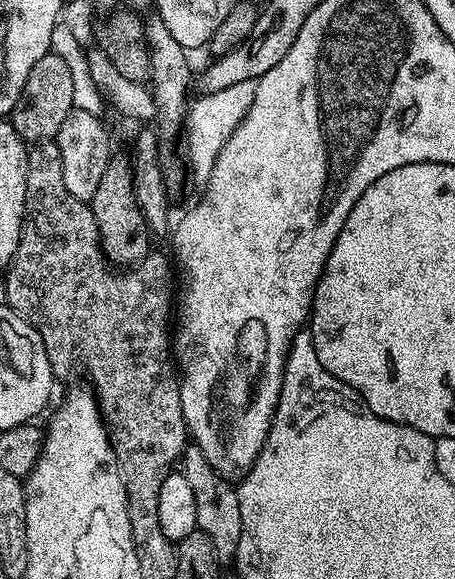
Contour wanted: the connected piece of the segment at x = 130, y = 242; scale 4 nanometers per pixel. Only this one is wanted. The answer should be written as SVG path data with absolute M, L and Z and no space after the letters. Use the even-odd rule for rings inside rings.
M110 156L107 171L103 171L103 179L99 179L99 187L95 190L91 202L93 222L97 225L101 250L105 258L114 267L132 267L138 261L148 257L151 252L149 237L151 231L146 225L139 203L133 194L133 178L131 161L128 156Z

